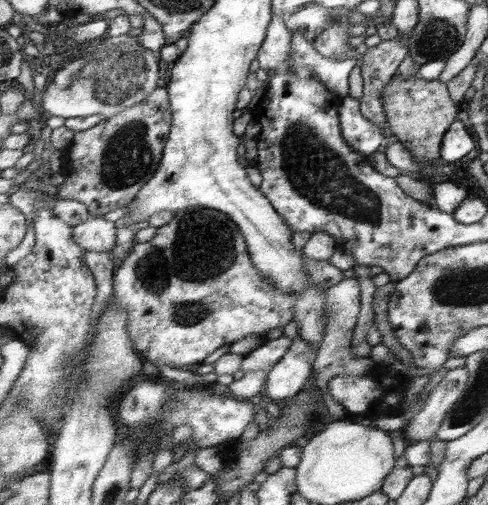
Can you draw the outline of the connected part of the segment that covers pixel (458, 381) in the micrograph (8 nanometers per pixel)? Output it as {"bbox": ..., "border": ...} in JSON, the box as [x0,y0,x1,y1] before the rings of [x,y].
{"bbox":[404,367,467,445],"border":[[[467,367],[449,370],[439,384],[429,393],[423,409],[404,426],[408,445],[417,441],[436,441],[435,431],[467,389]]]}

